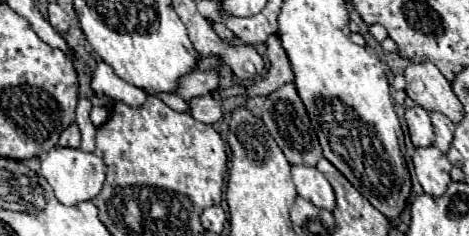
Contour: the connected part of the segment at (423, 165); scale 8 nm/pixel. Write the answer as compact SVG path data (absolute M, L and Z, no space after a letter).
M435 146L417 148L413 154L413 164L415 164L417 180L423 186L425 194L439 198L451 182L449 178L451 162L447 160L447 156L439 152L439 148Z

